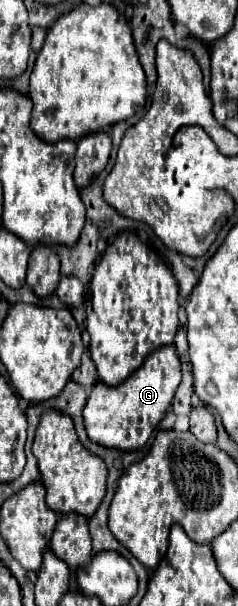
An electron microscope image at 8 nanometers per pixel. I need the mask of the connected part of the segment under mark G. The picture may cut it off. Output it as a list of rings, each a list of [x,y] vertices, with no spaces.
[[[164,345],[142,363],[124,383],[110,387],[98,381],[84,407],[84,425],[88,437],[100,445],[114,449],[140,449],[150,439],[152,431],[164,417],[172,403],[176,387],[180,385],[180,359],[174,345]]]

